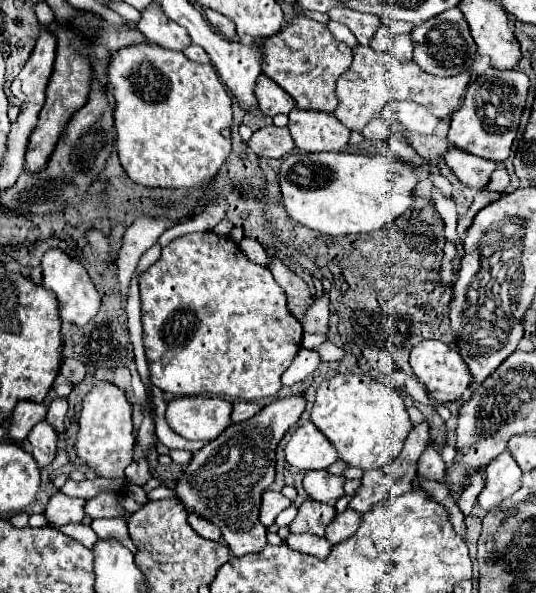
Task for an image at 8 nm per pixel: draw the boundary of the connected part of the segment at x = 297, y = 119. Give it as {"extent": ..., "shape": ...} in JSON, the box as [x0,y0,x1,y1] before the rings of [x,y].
{"extent":[288,108,350,152],"shape":[[[294,108],[288,118],[292,140],[302,152],[340,152],[348,144],[350,130],[334,114]]]}

